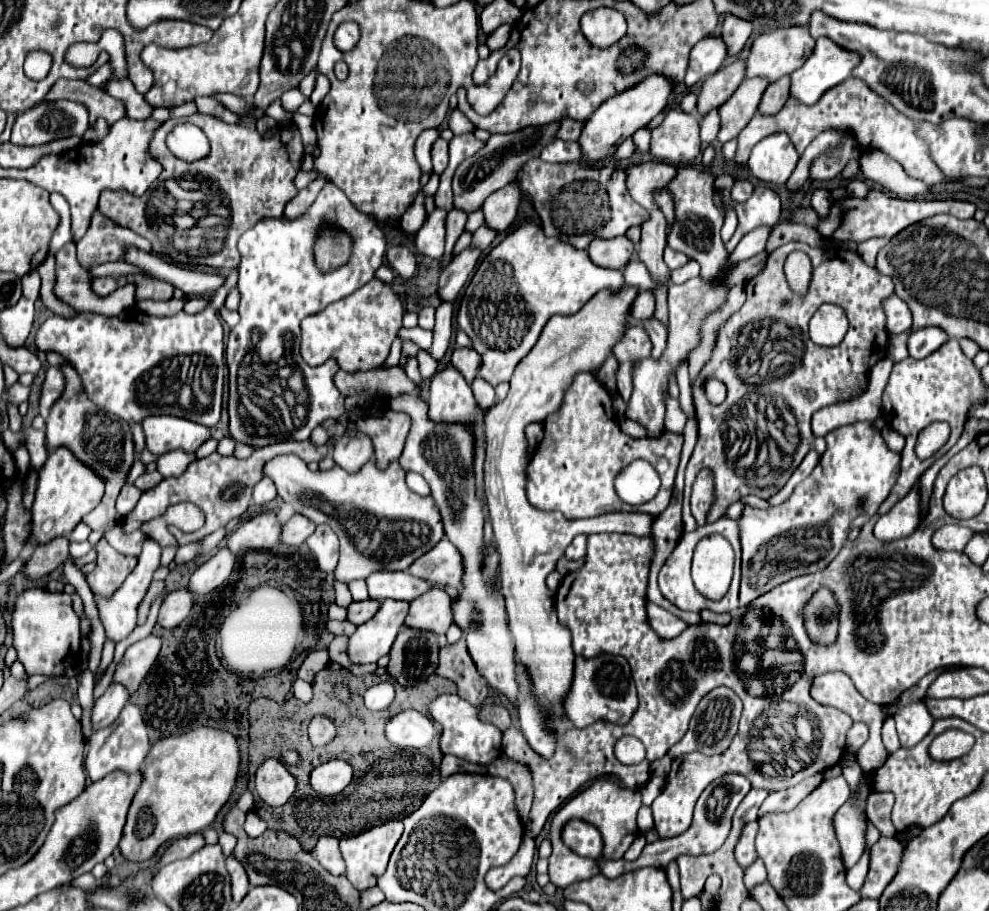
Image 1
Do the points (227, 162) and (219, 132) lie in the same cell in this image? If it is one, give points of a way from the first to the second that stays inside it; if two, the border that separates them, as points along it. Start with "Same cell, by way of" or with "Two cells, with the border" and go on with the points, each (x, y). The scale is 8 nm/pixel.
Same cell, by way of (227, 146)

